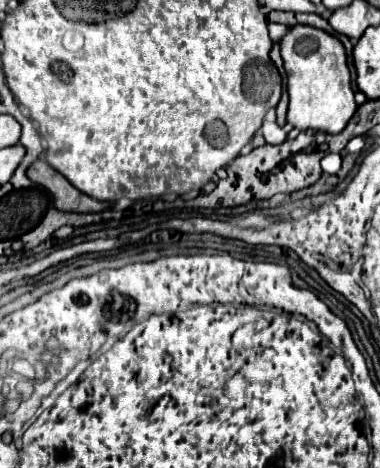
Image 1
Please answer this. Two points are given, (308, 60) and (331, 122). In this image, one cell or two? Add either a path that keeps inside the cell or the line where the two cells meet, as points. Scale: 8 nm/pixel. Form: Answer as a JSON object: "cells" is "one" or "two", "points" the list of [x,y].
{"cells":"one","points":[[321,91]]}

